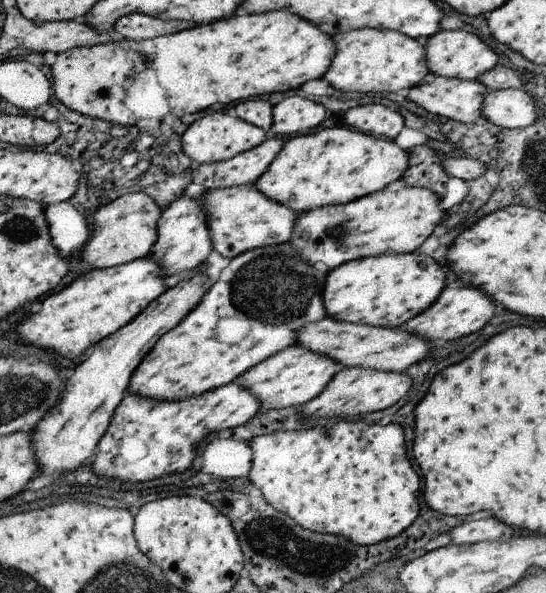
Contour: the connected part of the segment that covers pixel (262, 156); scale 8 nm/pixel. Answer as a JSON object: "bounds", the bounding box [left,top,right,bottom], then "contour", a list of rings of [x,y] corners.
{"bounds":[191,135,284,191],"contour":[[[269,135],[253,150],[221,162],[202,164],[194,169],[191,175],[194,189],[207,191],[252,185],[269,169],[284,145],[280,137]]]}

